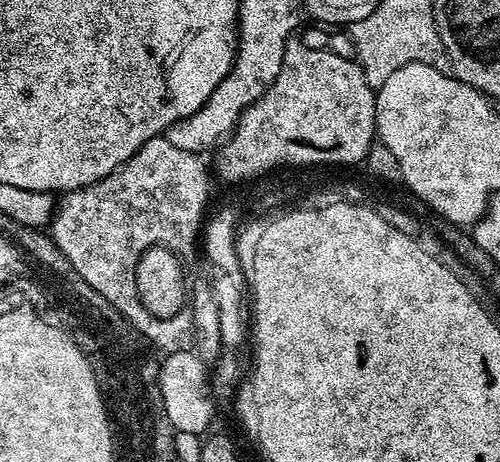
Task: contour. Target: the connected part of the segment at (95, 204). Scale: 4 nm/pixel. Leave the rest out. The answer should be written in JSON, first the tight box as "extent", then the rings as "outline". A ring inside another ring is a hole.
{"extent":[50,135,210,354],"outline":[[[161,135],[150,139],[146,143],[142,143],[142,147],[138,150],[134,156],[132,156],[126,164],[121,165],[119,168],[115,168],[104,175],[100,182],[94,183],[93,185],[87,185],[81,189],[73,189],[71,193],[65,193],[59,198],[58,208],[52,218],[52,223],[50,226],[50,236],[52,242],[57,245],[57,247],[62,251],[62,255],[69,260],[69,265],[76,273],[77,278],[81,282],[89,284],[90,287],[98,291],[99,295],[103,298],[108,299],[109,303],[113,305],[118,312],[123,315],[138,332],[142,334],[149,341],[149,343],[155,347],[157,350],[164,349],[165,354],[169,353],[187,353],[193,348],[193,341],[195,339],[194,323],[192,322],[192,306],[190,304],[190,273],[189,265],[190,263],[182,263],[182,279],[180,279],[180,287],[178,291],[172,291],[174,293],[174,303],[172,307],[172,313],[168,315],[160,315],[164,309],[146,309],[140,305],[138,301],[138,295],[136,295],[136,285],[134,285],[134,275],[138,275],[138,269],[144,261],[144,257],[152,251],[170,251],[172,253],[172,259],[176,261],[183,255],[183,253],[198,253],[198,238],[202,233],[202,222],[205,220],[206,212],[204,213],[204,208],[208,205],[208,173],[210,177],[210,169],[204,166],[205,158],[198,153],[191,153],[190,151],[182,151],[182,147],[174,147],[174,143],[170,143],[167,136]],[[108,209],[114,213],[114,217],[106,217]],[[96,215],[102,215],[102,219],[106,217],[106,223],[98,225],[94,223],[96,221]]]}

